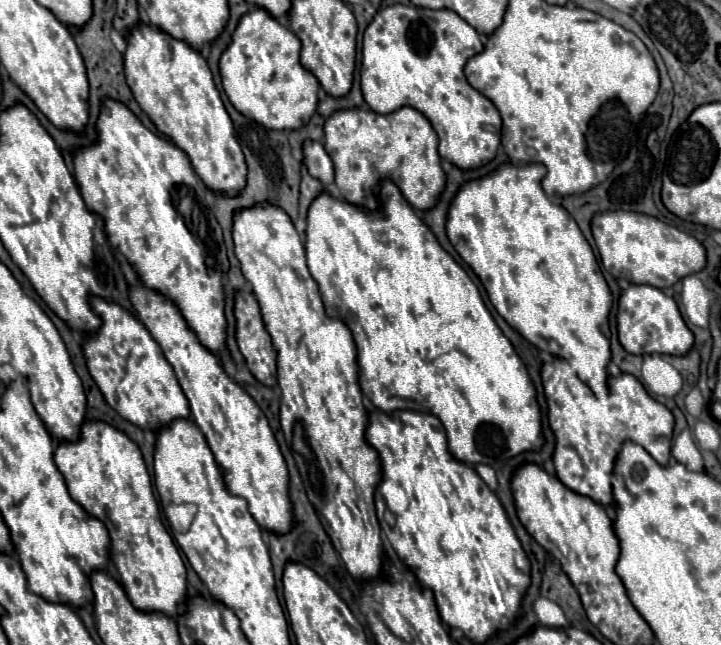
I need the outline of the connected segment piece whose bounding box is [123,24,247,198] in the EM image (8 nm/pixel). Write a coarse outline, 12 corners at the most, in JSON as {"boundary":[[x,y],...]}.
{"boundary":[[141,24],[127,84],[209,190],[247,184],[205,58]]}

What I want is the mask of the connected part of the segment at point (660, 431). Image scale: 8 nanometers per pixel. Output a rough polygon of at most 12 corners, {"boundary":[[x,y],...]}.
{"boundary":[[543,366],[557,478],[613,506],[625,442],[669,464],[675,418],[631,374],[599,400]]}

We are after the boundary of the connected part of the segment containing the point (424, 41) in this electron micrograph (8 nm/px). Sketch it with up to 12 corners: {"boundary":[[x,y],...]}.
{"boundary":[[389,6],[363,38],[373,112],[419,110],[461,170],[497,156],[501,116],[463,68],[451,10]]}

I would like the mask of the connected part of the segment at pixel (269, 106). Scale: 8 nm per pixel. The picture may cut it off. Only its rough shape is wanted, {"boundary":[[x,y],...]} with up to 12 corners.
{"boundary":[[247,12],[219,60],[223,90],[269,130],[297,130],[319,82],[299,38]]}

